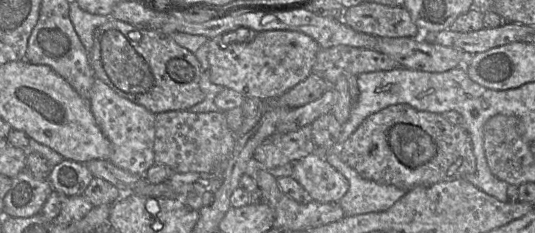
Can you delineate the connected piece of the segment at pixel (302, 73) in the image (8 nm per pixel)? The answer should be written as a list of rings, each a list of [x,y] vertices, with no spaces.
[[[239,27],[234,31],[209,39],[206,45],[208,46],[208,62],[212,83],[233,89],[242,94],[245,99],[259,98],[263,101],[277,98],[305,80],[312,73],[317,53],[320,50],[319,44],[314,39],[301,32],[288,30],[254,31],[245,27]]]

